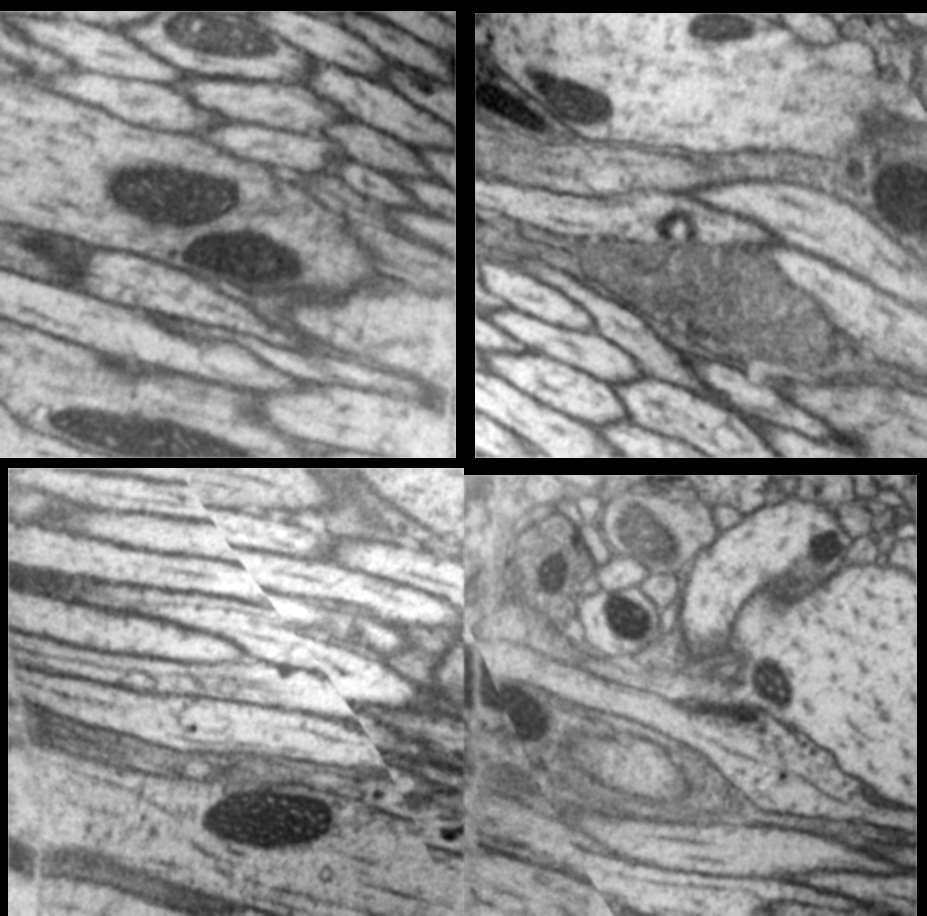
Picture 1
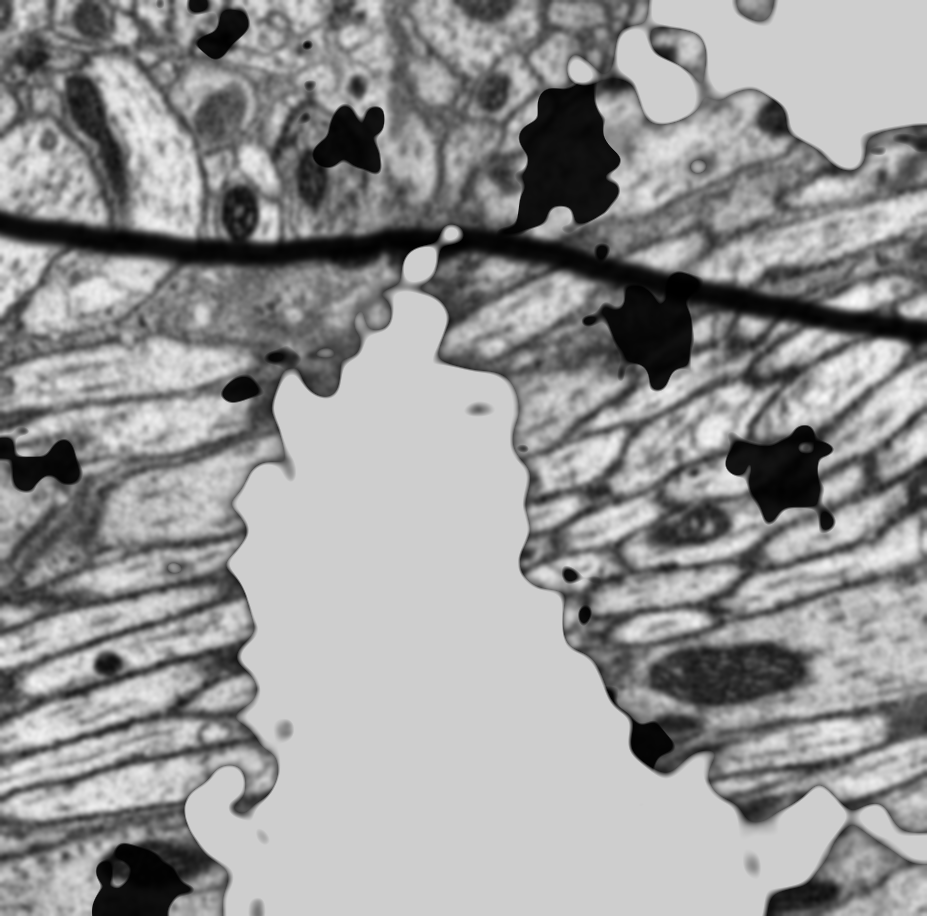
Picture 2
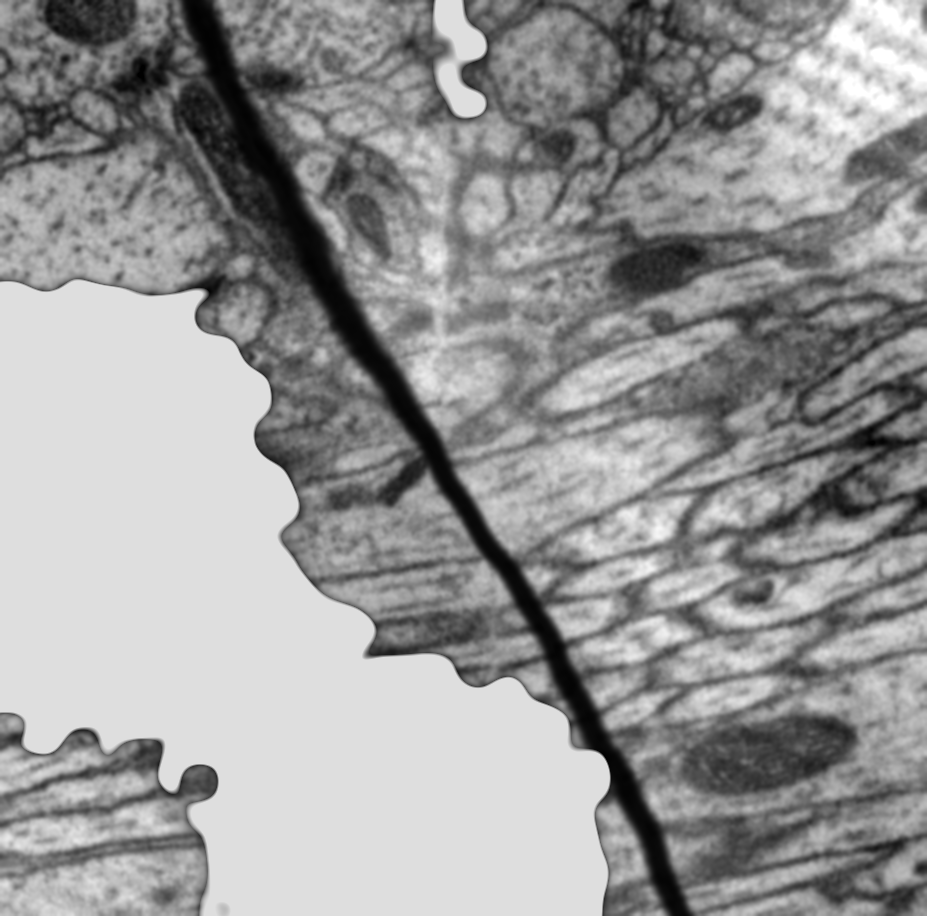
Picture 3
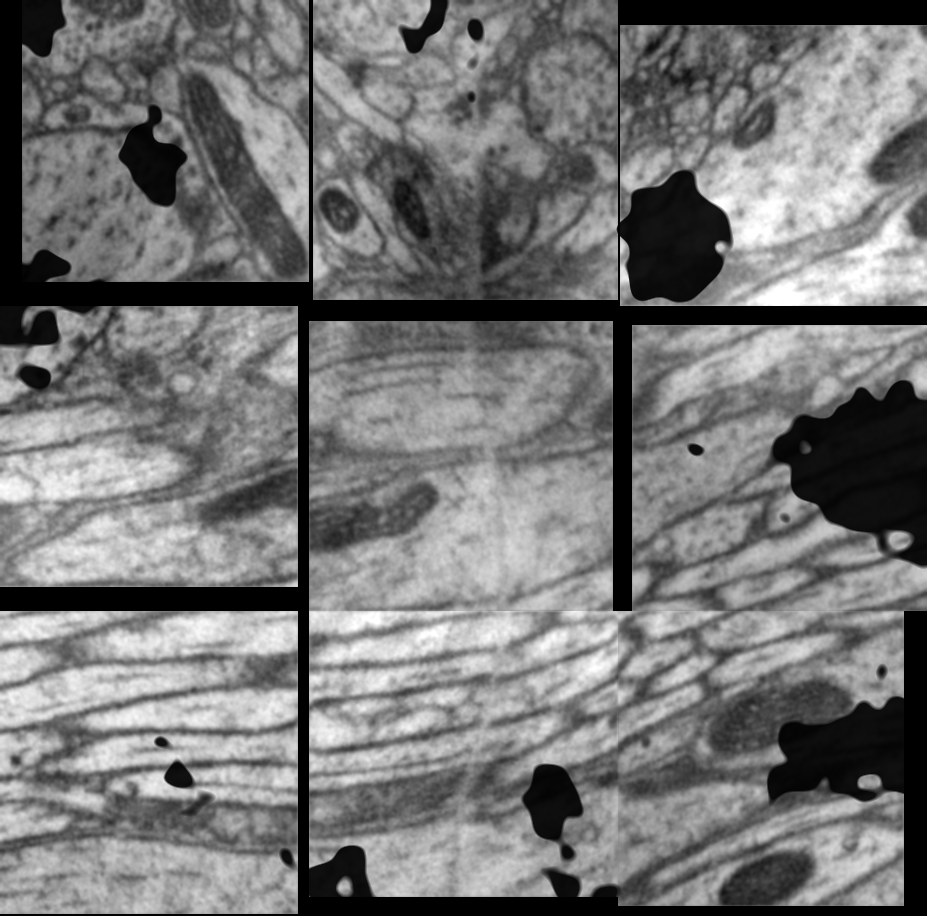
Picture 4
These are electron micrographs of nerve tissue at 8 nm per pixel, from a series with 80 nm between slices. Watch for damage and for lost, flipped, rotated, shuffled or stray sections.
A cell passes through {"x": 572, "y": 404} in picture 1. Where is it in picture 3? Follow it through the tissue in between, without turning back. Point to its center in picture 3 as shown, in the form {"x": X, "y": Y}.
{"x": 908, "y": 470}

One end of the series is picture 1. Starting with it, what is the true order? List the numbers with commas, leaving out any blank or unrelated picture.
1, 2, 3, 4

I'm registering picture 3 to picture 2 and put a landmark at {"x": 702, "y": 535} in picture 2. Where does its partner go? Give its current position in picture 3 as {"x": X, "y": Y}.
{"x": 745, "y": 604}

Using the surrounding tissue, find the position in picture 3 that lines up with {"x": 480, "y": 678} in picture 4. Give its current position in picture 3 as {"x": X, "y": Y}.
{"x": 480, "y": 668}

